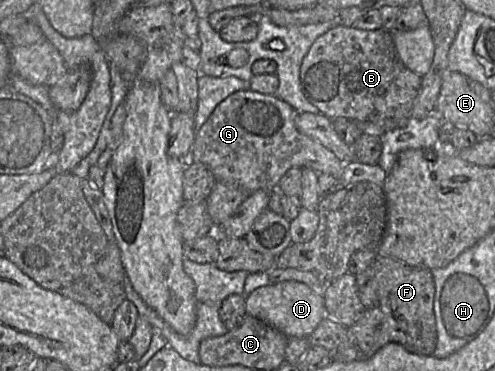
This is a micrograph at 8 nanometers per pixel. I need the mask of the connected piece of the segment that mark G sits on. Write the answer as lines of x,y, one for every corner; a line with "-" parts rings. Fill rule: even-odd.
251,89
232,93
216,106
205,123
196,131
188,161
204,164
217,183
235,185
247,192
276,189
281,177
292,167
310,168
338,179
348,162
341,161
318,141
300,132
296,127
295,118
294,109
276,95
267,95

